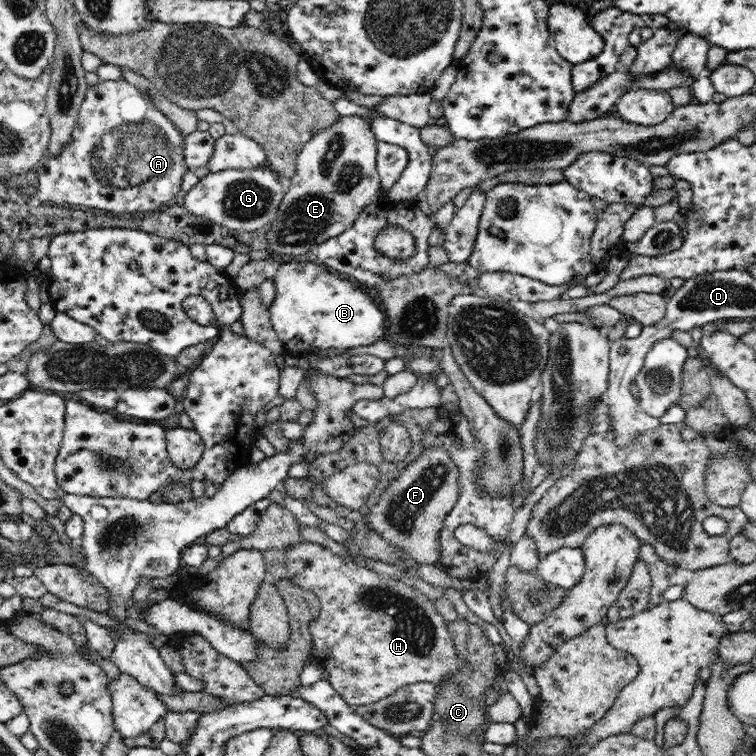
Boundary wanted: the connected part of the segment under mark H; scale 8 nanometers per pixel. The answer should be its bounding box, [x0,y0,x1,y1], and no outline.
[285,541,462,707]

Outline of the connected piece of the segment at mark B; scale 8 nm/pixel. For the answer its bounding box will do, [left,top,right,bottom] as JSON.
[267,257,387,356]

